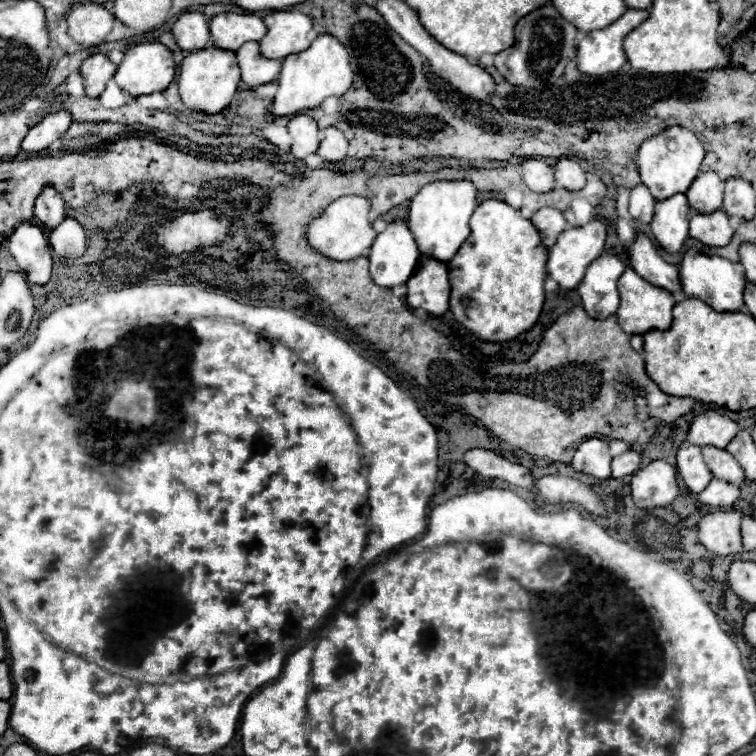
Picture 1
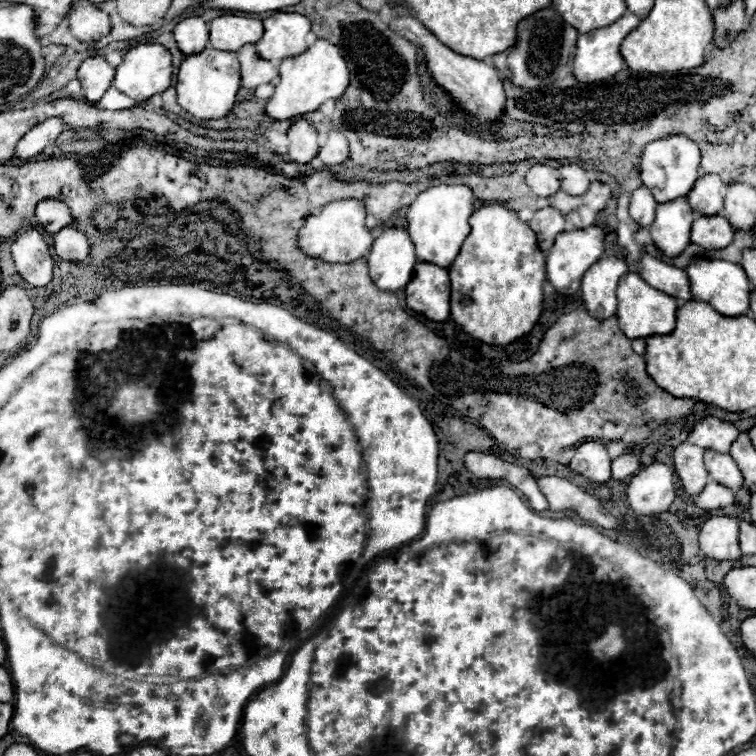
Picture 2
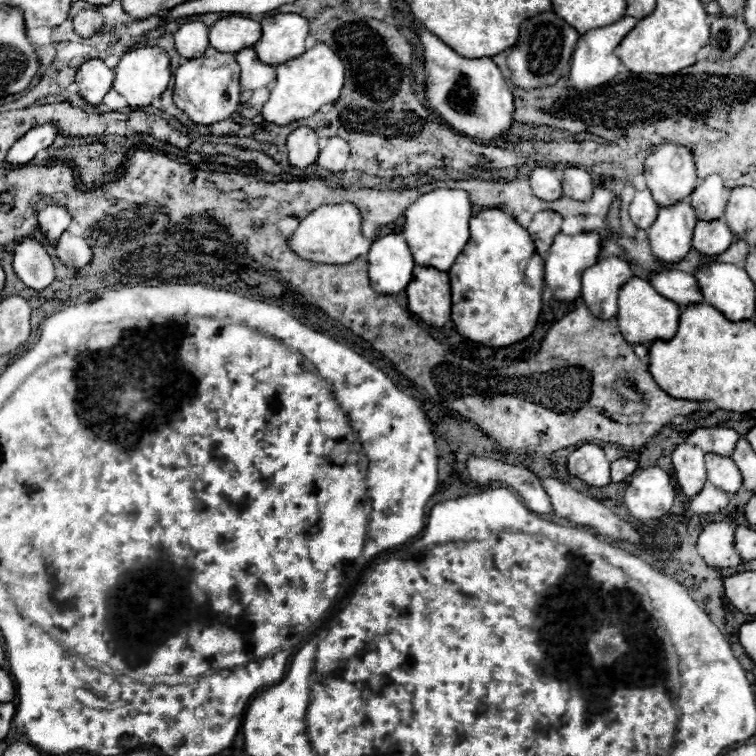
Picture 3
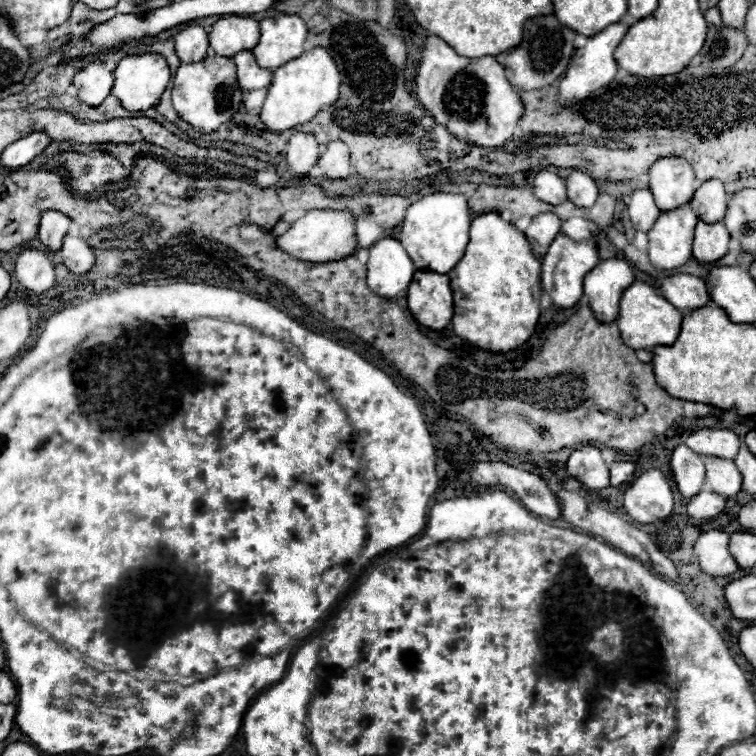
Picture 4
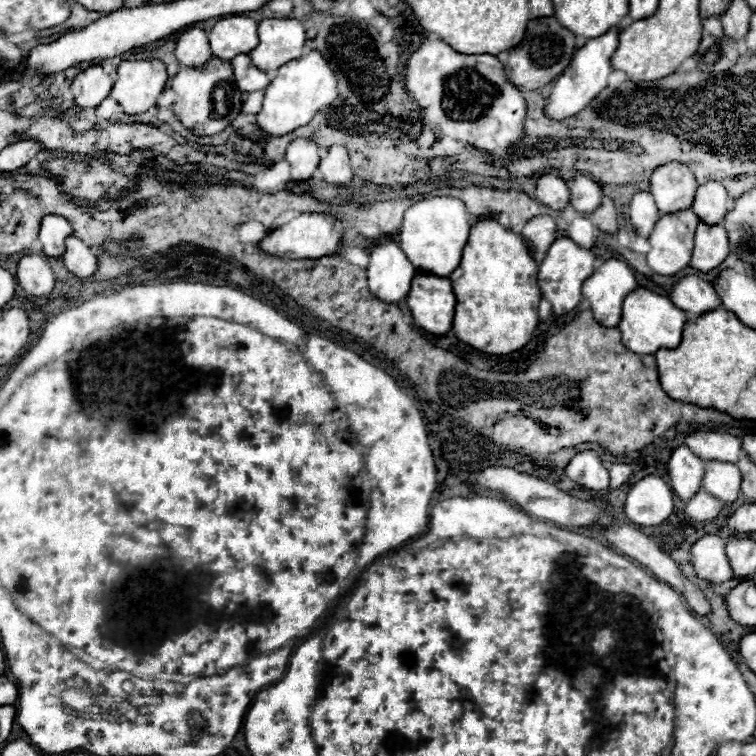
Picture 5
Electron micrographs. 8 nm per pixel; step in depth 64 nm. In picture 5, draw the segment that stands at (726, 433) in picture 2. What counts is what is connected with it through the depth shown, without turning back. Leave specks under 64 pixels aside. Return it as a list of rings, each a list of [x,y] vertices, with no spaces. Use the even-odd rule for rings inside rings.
[[[696,432],[686,438],[686,446],[704,462],[720,460],[736,464],[742,452],[740,438],[720,432]]]

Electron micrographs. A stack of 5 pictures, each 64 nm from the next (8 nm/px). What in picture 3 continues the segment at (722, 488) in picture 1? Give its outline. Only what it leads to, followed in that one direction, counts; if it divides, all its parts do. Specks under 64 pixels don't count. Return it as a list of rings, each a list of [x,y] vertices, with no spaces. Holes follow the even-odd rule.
[[[704,486],[702,492],[698,496],[692,498],[690,502],[690,510],[694,514],[716,514],[720,510],[724,510],[730,502],[730,496],[726,492],[720,492],[714,486]]]

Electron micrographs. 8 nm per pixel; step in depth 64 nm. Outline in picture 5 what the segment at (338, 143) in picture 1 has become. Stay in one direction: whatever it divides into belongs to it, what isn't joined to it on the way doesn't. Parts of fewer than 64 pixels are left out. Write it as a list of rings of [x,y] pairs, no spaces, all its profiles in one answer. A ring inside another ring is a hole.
[[[334,144],[328,148],[328,152],[318,164],[318,170],[322,174],[322,180],[330,186],[346,186],[354,178],[348,152],[340,144]]]

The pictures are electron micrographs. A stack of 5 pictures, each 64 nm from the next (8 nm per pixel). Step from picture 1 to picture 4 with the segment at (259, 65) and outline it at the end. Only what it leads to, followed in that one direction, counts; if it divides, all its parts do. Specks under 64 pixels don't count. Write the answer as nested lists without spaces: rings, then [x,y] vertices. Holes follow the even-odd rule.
[[[238,52],[238,56],[234,56],[232,60],[236,64],[240,90],[260,90],[270,86],[272,72],[266,68],[260,68],[252,52]]]

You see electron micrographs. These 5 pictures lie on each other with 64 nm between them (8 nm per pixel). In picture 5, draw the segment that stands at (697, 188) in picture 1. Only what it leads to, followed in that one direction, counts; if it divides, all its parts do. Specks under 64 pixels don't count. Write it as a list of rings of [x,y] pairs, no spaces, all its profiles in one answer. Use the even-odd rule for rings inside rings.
[[[708,182],[708,184],[698,186],[692,210],[700,218],[700,222],[708,226],[722,224],[724,216],[728,214],[726,188],[720,182]]]

